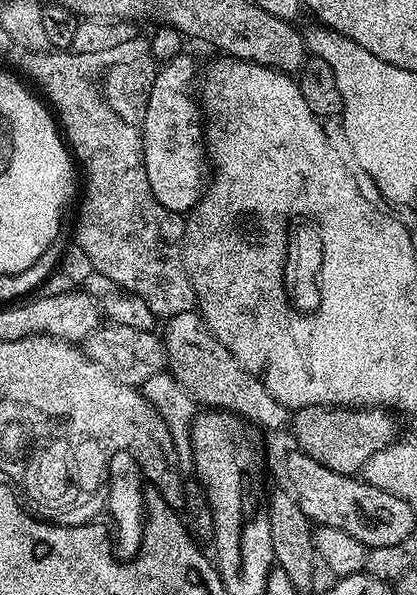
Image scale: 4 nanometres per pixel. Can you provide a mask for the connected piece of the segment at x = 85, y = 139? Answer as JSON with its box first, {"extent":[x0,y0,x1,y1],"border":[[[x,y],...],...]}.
{"extent":[22,35,196,319],"border":[[[136,35],[128,39],[128,43],[120,43],[120,47],[112,47],[109,51],[92,51],[91,53],[75,53],[73,51],[47,51],[45,53],[28,53],[23,52],[22,69],[35,81],[37,92],[48,102],[49,108],[56,114],[56,120],[64,134],[64,140],[72,150],[77,164],[86,172],[86,194],[82,197],[82,206],[78,209],[78,226],[74,229],[74,237],[78,240],[78,249],[84,256],[90,260],[89,268],[93,272],[104,275],[112,279],[112,283],[120,283],[128,291],[140,295],[144,303],[154,312],[155,318],[169,319],[180,315],[181,313],[192,313],[196,309],[196,298],[194,288],[190,282],[190,276],[186,273],[186,262],[182,256],[182,243],[184,240],[184,221],[179,214],[168,211],[152,195],[152,187],[148,183],[148,175],[144,167],[144,151],[142,150],[142,124],[144,115],[148,107],[148,95],[152,95],[152,83],[158,73],[159,66],[156,64],[153,53],[150,50],[149,40],[143,39]]]}

